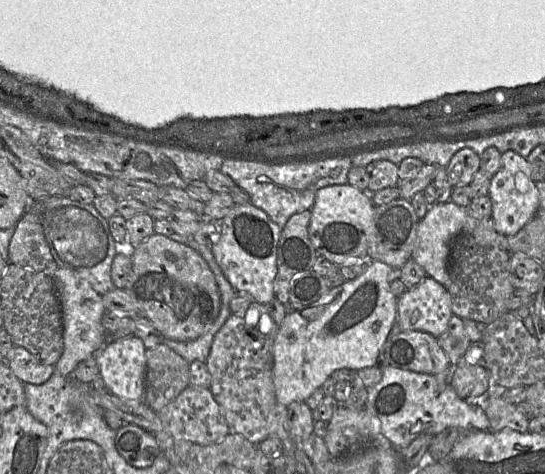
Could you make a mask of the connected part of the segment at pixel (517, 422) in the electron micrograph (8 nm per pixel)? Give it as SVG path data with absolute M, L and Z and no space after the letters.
M490 391L486 397L481 400L490 422L489 431L501 431L505 428L509 428L519 433L528 432L529 419L518 411L516 404L506 401L500 393L502 393L502 391Z

